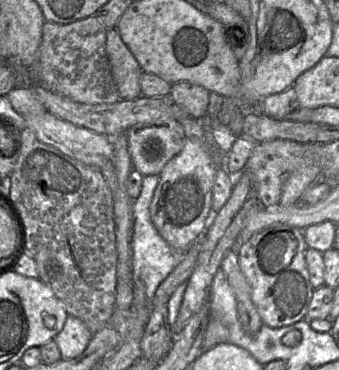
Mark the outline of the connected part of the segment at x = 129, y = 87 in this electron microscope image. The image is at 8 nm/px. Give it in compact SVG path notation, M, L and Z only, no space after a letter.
M115 28L107 29L106 54L121 99L133 100L142 95L140 89L142 69Z

